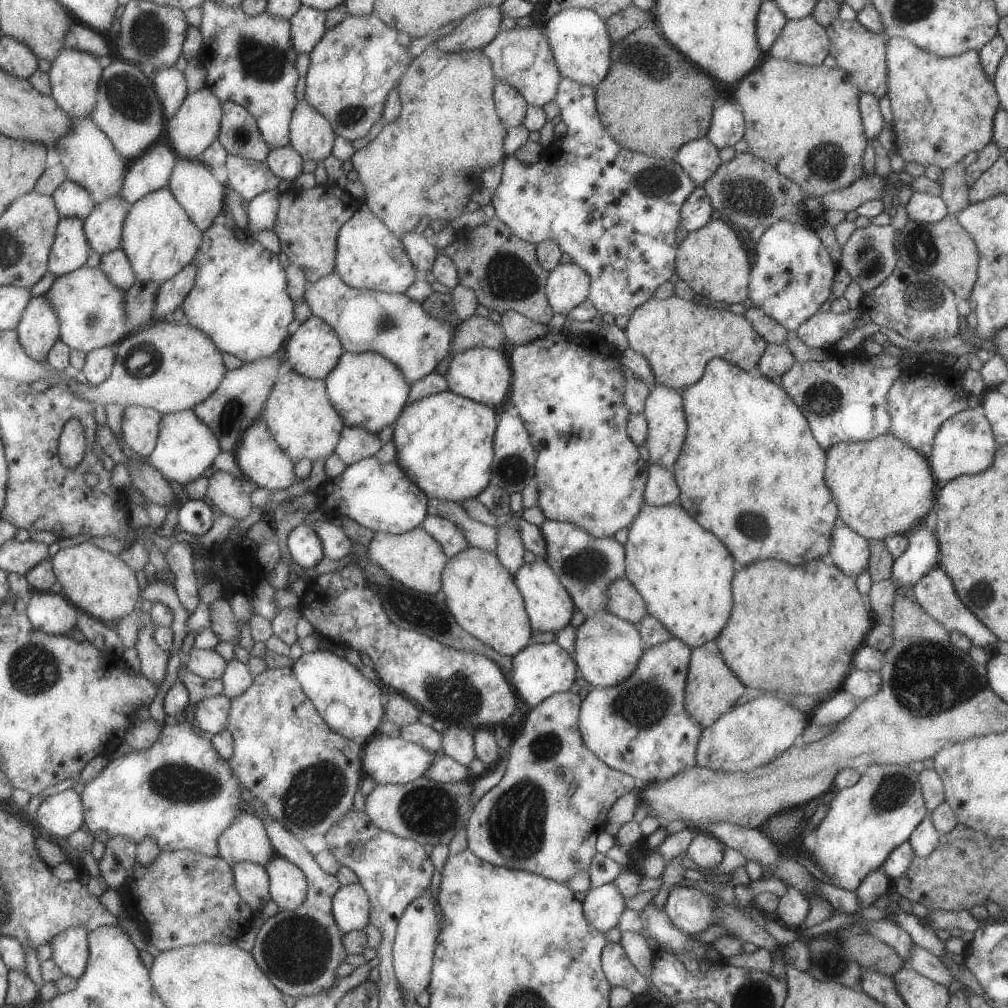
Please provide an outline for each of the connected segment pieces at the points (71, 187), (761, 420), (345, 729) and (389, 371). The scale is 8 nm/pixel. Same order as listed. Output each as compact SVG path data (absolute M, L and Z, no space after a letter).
M67 180L53 198L62 219L78 217L87 221L97 206L90 191L71 180Z
M714 357L705 364L705 369L701 378L683 388L680 393L685 416L686 436L681 452L677 456L677 461L671 467L675 483L678 487L679 497L678 505L689 514L701 528L713 534L727 548L733 561L738 562L741 566L747 566L755 560L761 558L777 558L783 560L791 566L803 566L805 560L816 560L817 558L827 559L829 553L829 540L831 540L831 528L838 521L837 504L825 485L823 476L823 466L825 466L825 452L817 446L815 438L809 432L809 426L805 418L801 415L801 410L795 406L793 400L785 394L785 390L780 385L767 380L758 372L745 372L739 366L731 364L729 360Z
M318 650L303 653L290 662L290 668L302 692L309 698L315 711L327 726L346 739L365 738L369 740L377 733L379 723L384 716L381 706L381 690L377 681L363 677L357 668L336 655Z
M375 350L362 353L343 352L337 366L324 378L326 396L344 426L360 427L377 435L384 426L393 424L408 402L409 385L398 369Z

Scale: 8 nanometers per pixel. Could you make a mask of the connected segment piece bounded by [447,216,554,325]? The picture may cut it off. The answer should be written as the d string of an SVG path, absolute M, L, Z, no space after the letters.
M499 218L487 219L484 224L463 232L455 242L447 245L458 272L458 284L469 287L475 293L478 304L495 312L517 312L528 320L546 325L553 310L545 296L547 272L536 258L536 246L516 238Z

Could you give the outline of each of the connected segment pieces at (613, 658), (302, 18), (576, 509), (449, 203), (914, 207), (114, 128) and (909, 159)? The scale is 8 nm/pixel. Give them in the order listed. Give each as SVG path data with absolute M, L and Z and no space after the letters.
M606 610L601 614L595 614L593 618L585 618L575 628L573 650L572 660L579 676L590 688L606 688L629 678L645 649L636 626L620 620Z
M302 5L291 19L291 47L295 53L311 53L321 36L326 32L324 26L325 14L322 11Z
M566 331L549 332L546 336L535 338L535 340L525 345L507 349L507 358L512 373L509 390L509 400L513 404L512 411L518 418L521 418L523 427L527 430L533 444L533 450L536 453L533 483L536 485L539 496L537 506L541 509L546 520L567 522L579 526L593 538L613 537L615 532L622 528L629 529L631 522L637 517L641 506L644 504L642 495L648 476L649 464L641 459L639 452L637 452L637 446L629 439L626 432L627 416L629 416L630 412L627 410L623 398L621 398L625 380L623 380L623 370L621 370L622 365L620 364L619 355L607 346L598 334L575 336Z
M433 44L428 45L422 54L410 60L410 64L405 68L398 81L398 98L400 99L400 112L398 119L391 123L385 123L384 127L375 136L372 136L367 145L360 150L354 152L350 157L354 172L358 175L357 179L363 185L365 198L362 201L368 210L380 220L380 222L392 233L398 237L413 231L413 228L418 224L421 217L433 220L444 220L447 224L458 218L465 210L465 205L470 201L469 196L479 190L481 183L479 175L482 171L492 168L495 164L505 158L503 150L503 139L506 136L505 128L500 124L494 110L493 92L496 86L494 79L492 63L489 58L483 55L481 49L472 49L457 53L445 53L439 51Z
M913 191L904 207L908 220L923 225L936 224L948 214L945 202L940 197L933 197L928 193Z
M125 60L106 64L97 107L91 118L129 162L139 159L158 142L164 114L161 114L162 104L157 96L153 80L147 78L138 65Z
M889 37L886 42L886 78L887 78L887 98L889 103L891 103L891 111L893 115L892 119L892 130L895 133L895 153L903 159L906 163L918 163L923 167L928 167L933 164L943 171L949 166L960 162L963 157L970 152L981 151L987 142L991 141L992 136L992 126L993 126L993 116L995 112L1000 108L999 100L997 94L995 93L995 88L993 87L993 82L985 76L985 72L981 69L979 63L979 56L976 51L968 51L960 56L955 57L937 57L933 54L924 52L914 46L909 40L903 39L902 37Z

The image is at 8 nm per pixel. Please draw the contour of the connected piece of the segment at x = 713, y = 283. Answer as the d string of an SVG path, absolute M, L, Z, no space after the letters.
M723 219L707 222L698 230L689 232L678 245L674 261L674 272L685 282L695 295L712 302L739 304L747 299L749 286L749 260L735 235L733 228Z

